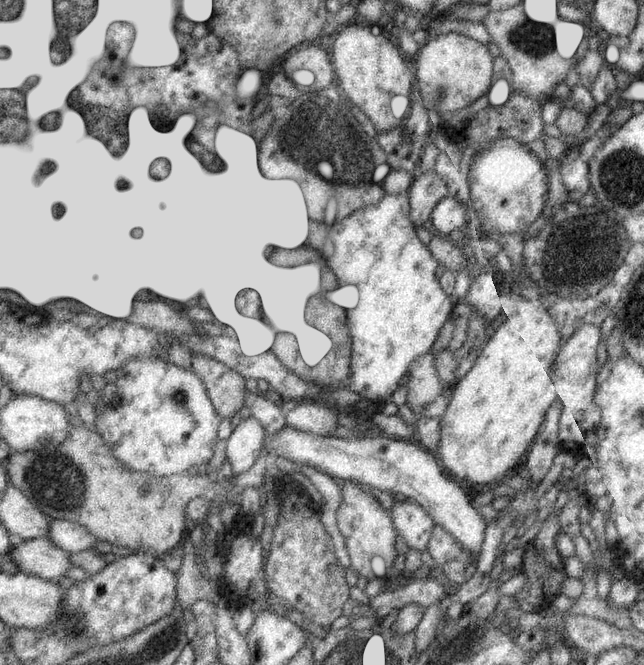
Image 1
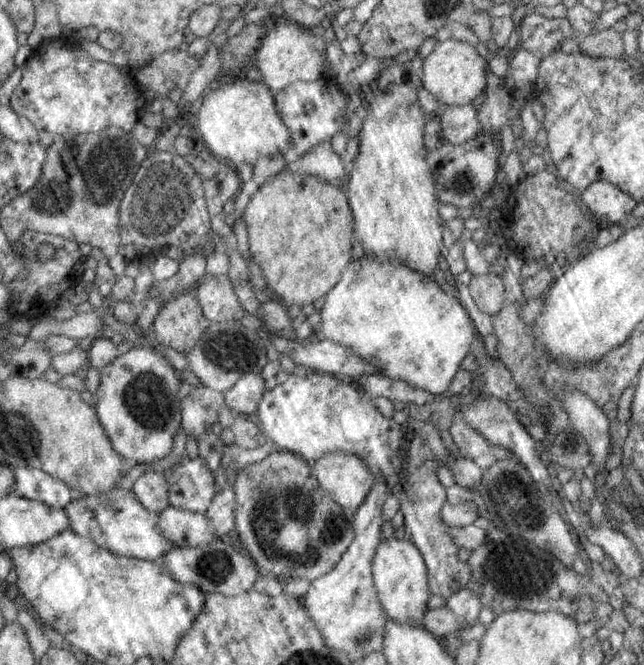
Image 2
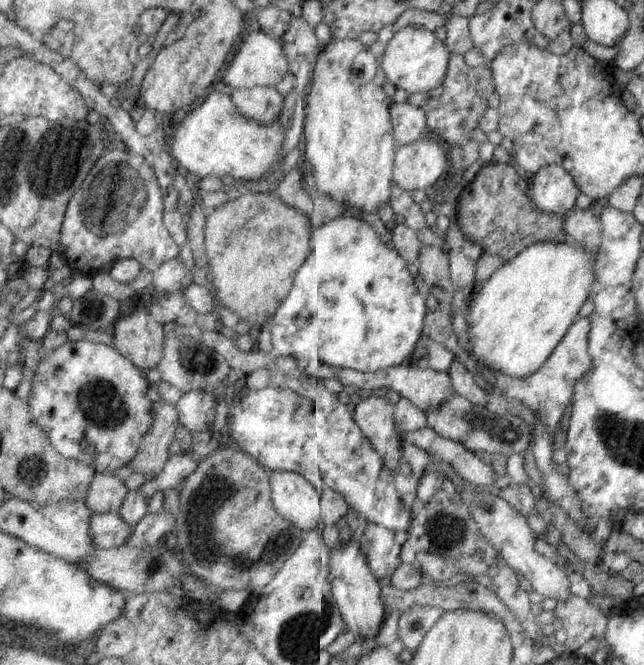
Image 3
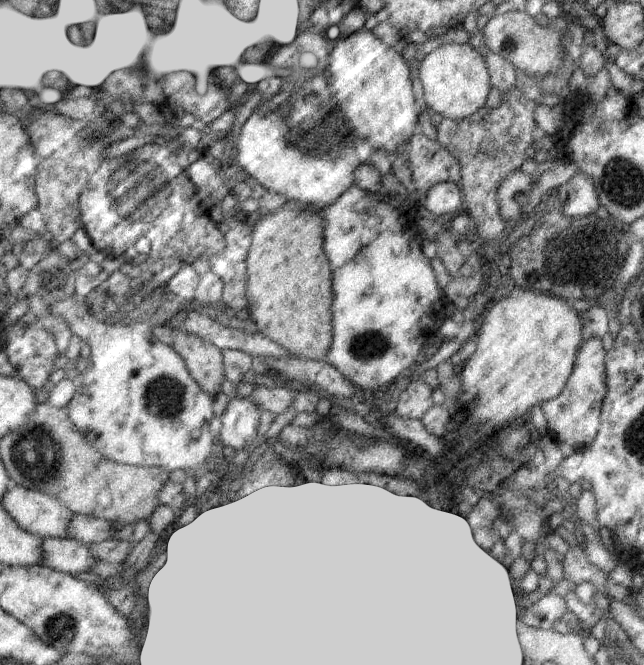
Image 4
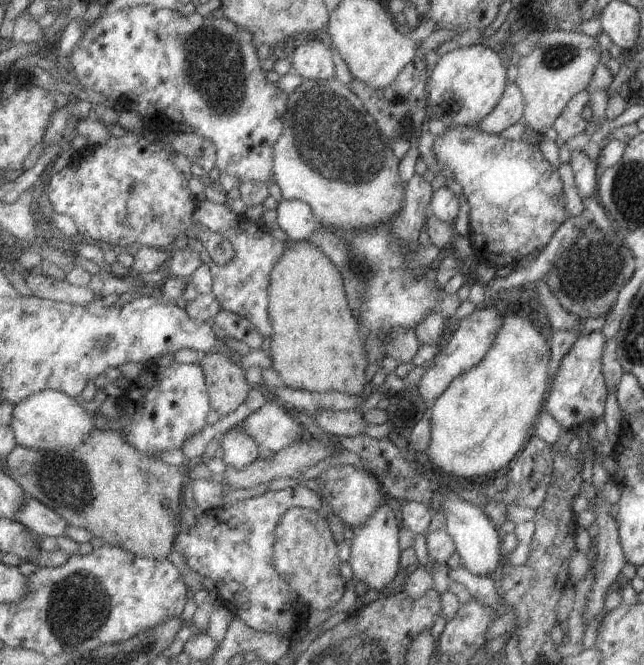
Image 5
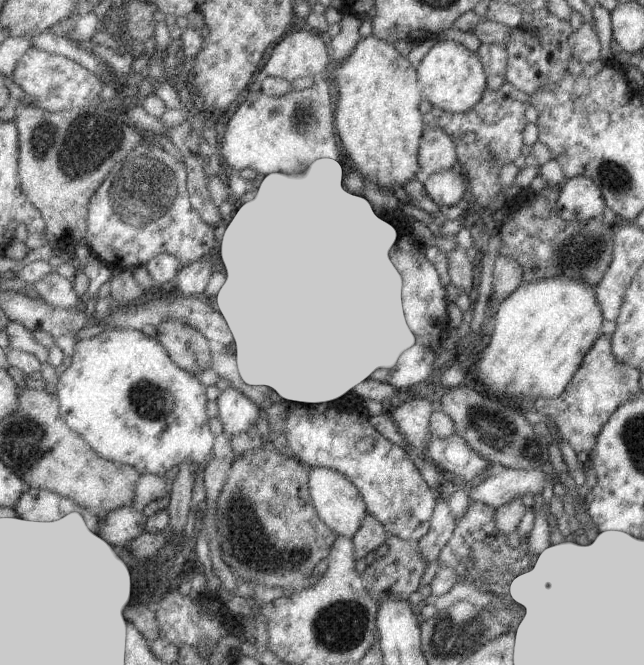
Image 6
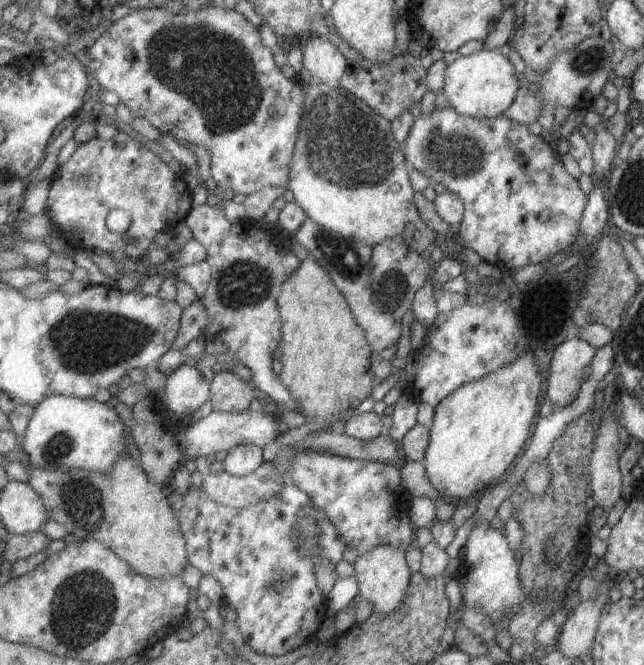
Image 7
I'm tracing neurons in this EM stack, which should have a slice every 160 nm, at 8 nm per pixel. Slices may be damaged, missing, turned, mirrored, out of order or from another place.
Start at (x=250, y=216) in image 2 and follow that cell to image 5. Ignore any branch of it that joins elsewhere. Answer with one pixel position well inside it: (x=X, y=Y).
(x=315, y=345)

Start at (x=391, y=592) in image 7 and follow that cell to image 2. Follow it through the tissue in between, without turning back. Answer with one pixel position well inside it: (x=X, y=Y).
(x=344, y=478)

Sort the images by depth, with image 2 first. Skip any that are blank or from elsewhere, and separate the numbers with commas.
2, 3, 6, 4, 1, 5, 7

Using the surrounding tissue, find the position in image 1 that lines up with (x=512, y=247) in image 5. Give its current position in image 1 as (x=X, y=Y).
(x=506, y=236)

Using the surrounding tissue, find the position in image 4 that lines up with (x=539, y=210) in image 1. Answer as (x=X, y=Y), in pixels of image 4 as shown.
(x=545, y=221)

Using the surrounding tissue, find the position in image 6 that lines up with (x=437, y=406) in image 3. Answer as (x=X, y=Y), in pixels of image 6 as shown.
(x=472, y=419)

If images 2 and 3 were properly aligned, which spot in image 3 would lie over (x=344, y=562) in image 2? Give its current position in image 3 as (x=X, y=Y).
(x=290, y=565)

